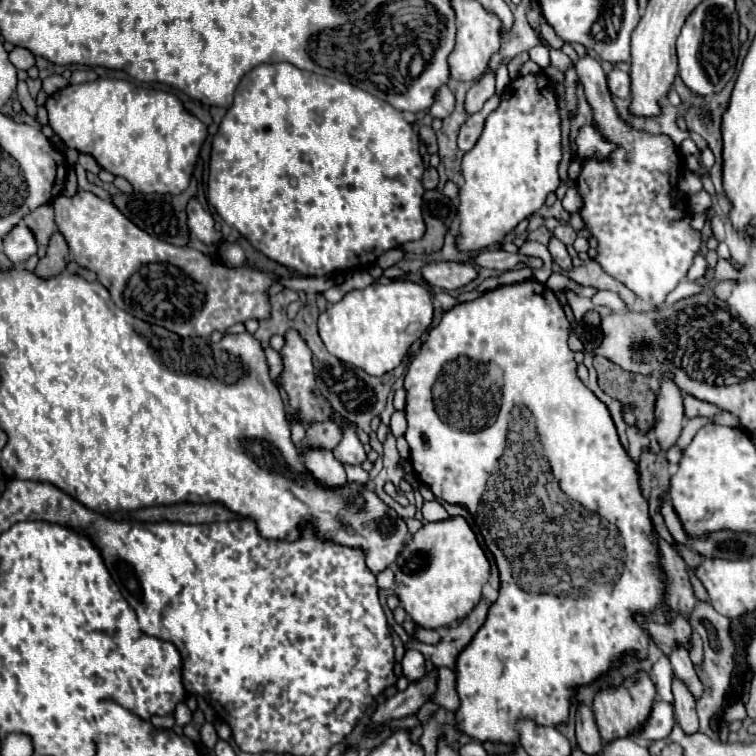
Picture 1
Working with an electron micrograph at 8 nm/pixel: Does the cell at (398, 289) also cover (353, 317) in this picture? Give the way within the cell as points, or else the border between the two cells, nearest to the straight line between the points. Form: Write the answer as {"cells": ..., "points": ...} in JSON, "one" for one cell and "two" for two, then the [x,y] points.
{"cells":"one","points":[[378,312],[359,318]]}

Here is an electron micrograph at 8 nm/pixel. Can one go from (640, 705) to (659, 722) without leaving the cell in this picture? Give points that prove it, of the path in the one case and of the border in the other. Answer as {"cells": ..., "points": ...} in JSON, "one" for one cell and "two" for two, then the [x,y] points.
{"cells":"two","points":[[634,737],[635,732],[645,725],[647,718],[650,718],[651,710],[657,698]]}

